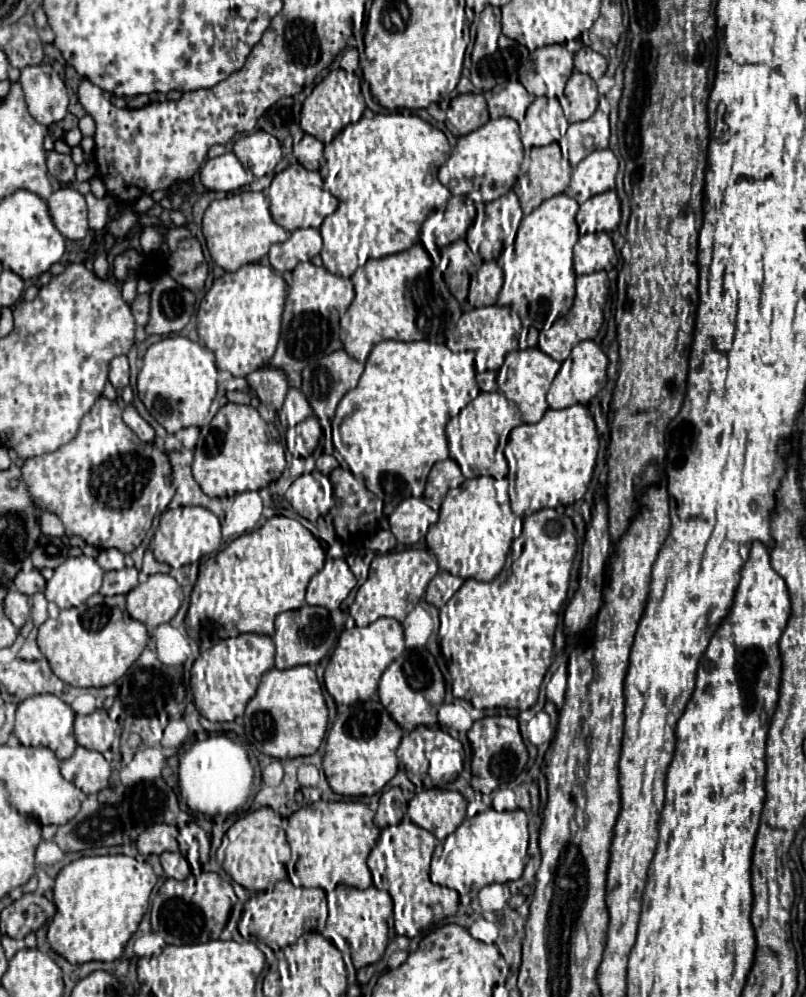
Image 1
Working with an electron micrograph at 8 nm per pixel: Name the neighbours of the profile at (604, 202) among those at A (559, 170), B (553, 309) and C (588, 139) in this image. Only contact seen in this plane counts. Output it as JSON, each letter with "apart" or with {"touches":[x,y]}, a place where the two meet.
{"A":"apart","B":{"touches":[576,221]},"C":"apart"}

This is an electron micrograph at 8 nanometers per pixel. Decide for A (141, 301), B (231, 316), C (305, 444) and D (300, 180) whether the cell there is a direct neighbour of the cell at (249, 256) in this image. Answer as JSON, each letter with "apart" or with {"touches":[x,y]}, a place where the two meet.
{"A":"apart","B":{"touches":[243,265]},"C":"apart","D":{"touches":[275,221]}}

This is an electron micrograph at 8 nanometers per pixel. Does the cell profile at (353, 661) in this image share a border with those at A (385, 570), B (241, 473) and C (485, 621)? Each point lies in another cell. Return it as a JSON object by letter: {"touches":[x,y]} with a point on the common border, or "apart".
{"A":{"touches":[377,619]},"B":"apart","C":"apart"}

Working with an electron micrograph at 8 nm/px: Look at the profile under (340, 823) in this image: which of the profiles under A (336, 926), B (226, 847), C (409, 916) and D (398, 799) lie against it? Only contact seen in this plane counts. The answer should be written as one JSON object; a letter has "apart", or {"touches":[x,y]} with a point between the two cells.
{"A":{"touches":[350,886]},"B":{"touches":[286,836]},"C":{"touches":[369,855]},"D":{"touches":[374,822]}}

